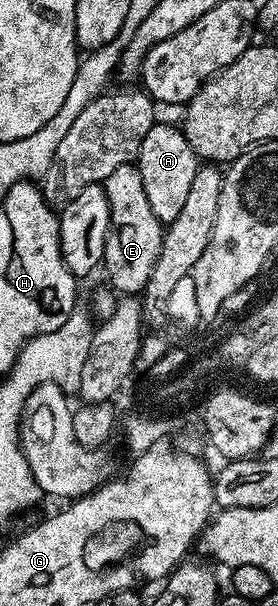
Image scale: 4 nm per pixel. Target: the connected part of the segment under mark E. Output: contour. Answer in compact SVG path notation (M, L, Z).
M136 163L119 166L119 170L107 174L103 187L109 207L109 233L103 272L109 275L107 284L114 293L137 296L144 293L151 278L151 270L155 270L155 262L161 253L163 225L159 218L155 218L155 210L151 210L147 202L147 193L143 190L143 178Z

